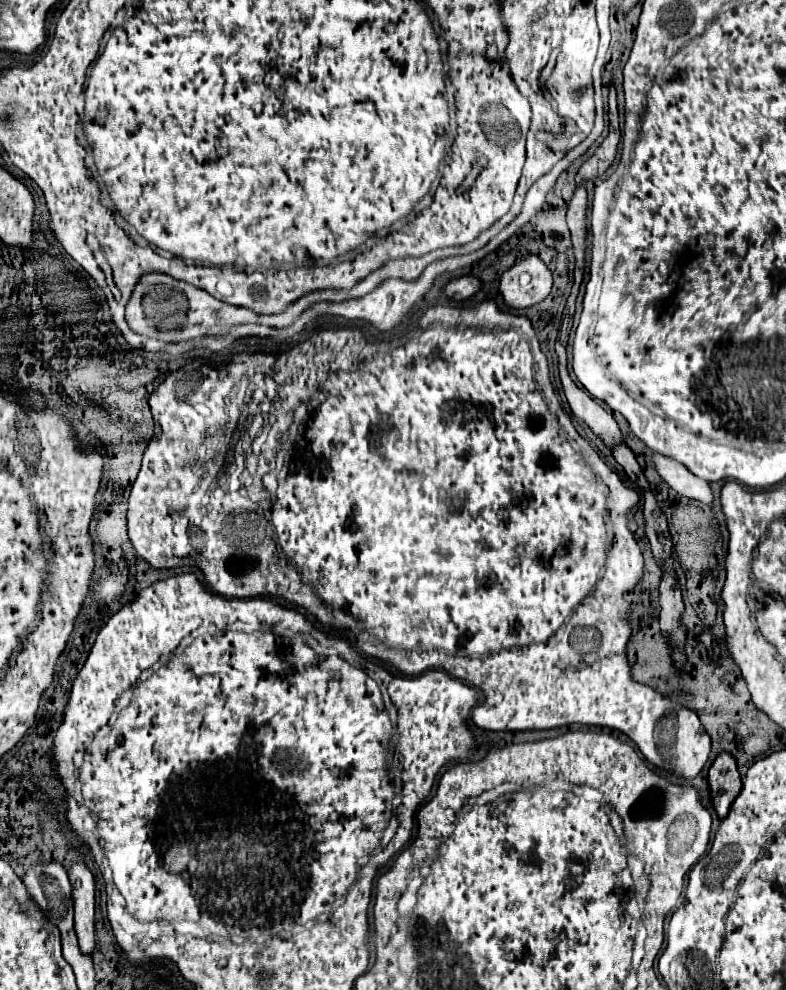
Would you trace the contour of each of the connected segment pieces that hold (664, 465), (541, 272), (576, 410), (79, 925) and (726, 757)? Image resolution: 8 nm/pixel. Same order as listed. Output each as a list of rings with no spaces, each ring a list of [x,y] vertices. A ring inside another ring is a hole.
[[[652,452],[652,460],[656,464],[658,474],[662,476],[662,480],[680,496],[690,498],[690,500],[698,500],[704,506],[714,504],[714,496],[712,496],[712,488],[706,480],[696,478],[684,464],[676,462],[674,458],[668,458],[660,452]]]
[[[536,254],[514,264],[500,278],[500,292],[510,308],[534,306],[550,294],[550,288],[552,272]]]
[[[558,340],[555,352],[558,356],[559,378],[569,406],[572,408],[572,414],[584,420],[592,428],[592,432],[604,440],[606,446],[610,446],[612,442],[622,442],[622,434],[614,416],[596,403],[585,389],[578,388],[571,379],[567,368],[566,348]]]
[[[82,860],[66,866],[70,884],[72,884],[72,900],[74,900],[74,930],[78,934],[78,942],[82,952],[92,954],[94,950],[94,876],[84,866]]]
[[[720,752],[716,760],[710,766],[708,772],[708,784],[712,792],[712,802],[716,806],[716,812],[720,818],[724,818],[730,810],[730,804],[738,796],[742,788],[742,780],[736,768],[736,760],[728,752]]]

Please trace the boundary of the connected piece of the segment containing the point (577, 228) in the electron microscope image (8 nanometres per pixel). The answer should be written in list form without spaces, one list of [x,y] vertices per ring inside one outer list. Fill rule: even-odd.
[[[584,184],[576,186],[574,196],[568,204],[566,220],[568,220],[570,234],[572,234],[572,250],[576,256],[576,284],[578,284],[582,280],[584,248],[586,248],[586,188]]]

